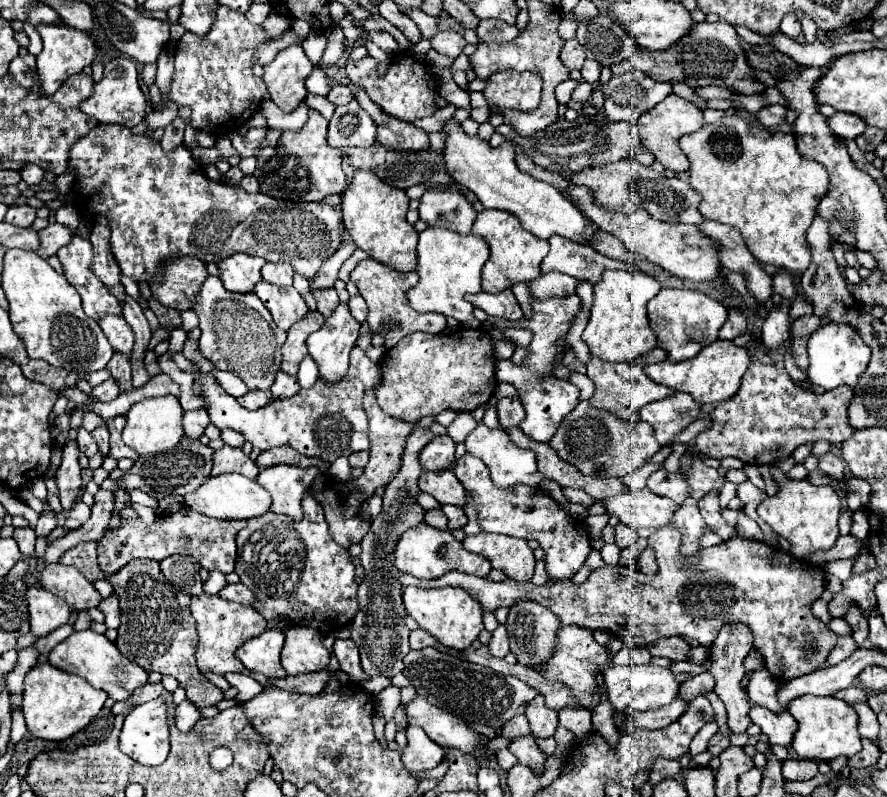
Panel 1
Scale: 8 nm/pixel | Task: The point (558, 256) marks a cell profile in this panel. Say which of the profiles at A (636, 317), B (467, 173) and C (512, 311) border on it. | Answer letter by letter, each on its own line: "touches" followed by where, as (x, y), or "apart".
A: touches (614, 270)
B: touches (568, 239)
C: apart

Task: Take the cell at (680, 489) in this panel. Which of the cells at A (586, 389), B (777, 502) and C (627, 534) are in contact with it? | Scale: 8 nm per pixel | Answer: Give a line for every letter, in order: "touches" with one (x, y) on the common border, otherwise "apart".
A: apart
B: apart
C: apart

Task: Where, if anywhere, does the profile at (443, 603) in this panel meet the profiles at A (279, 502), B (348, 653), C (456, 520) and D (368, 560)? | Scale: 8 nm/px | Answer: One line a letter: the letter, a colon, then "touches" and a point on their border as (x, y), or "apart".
A: apart
B: apart
C: apart
D: touches (403, 601)

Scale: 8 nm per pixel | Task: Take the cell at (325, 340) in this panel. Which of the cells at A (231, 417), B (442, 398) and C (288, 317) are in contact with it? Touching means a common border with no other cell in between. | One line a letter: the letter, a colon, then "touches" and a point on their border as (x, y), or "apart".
A: touches (345, 372)
B: apart
C: apart

